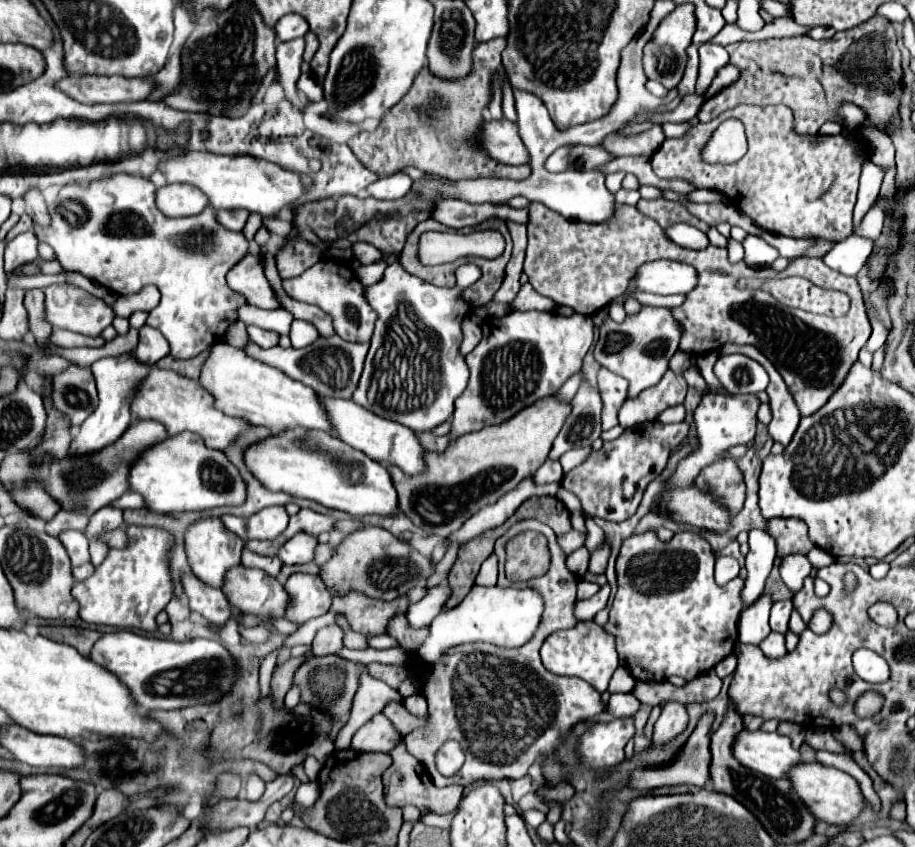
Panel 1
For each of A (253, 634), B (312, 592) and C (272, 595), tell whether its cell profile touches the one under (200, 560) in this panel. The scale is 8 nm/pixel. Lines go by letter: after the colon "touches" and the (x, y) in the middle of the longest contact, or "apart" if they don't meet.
A: apart
B: apart
C: touches (227, 573)

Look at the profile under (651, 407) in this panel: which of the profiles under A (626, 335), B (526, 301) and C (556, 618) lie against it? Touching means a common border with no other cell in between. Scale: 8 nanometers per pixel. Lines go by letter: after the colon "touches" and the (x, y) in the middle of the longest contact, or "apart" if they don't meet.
A: touches (650, 386)
B: apart
C: apart

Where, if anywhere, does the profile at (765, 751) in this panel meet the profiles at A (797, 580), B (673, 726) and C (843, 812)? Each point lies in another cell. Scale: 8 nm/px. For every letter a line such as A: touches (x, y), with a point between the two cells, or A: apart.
A: apart
B: apart
C: touches (791, 768)

